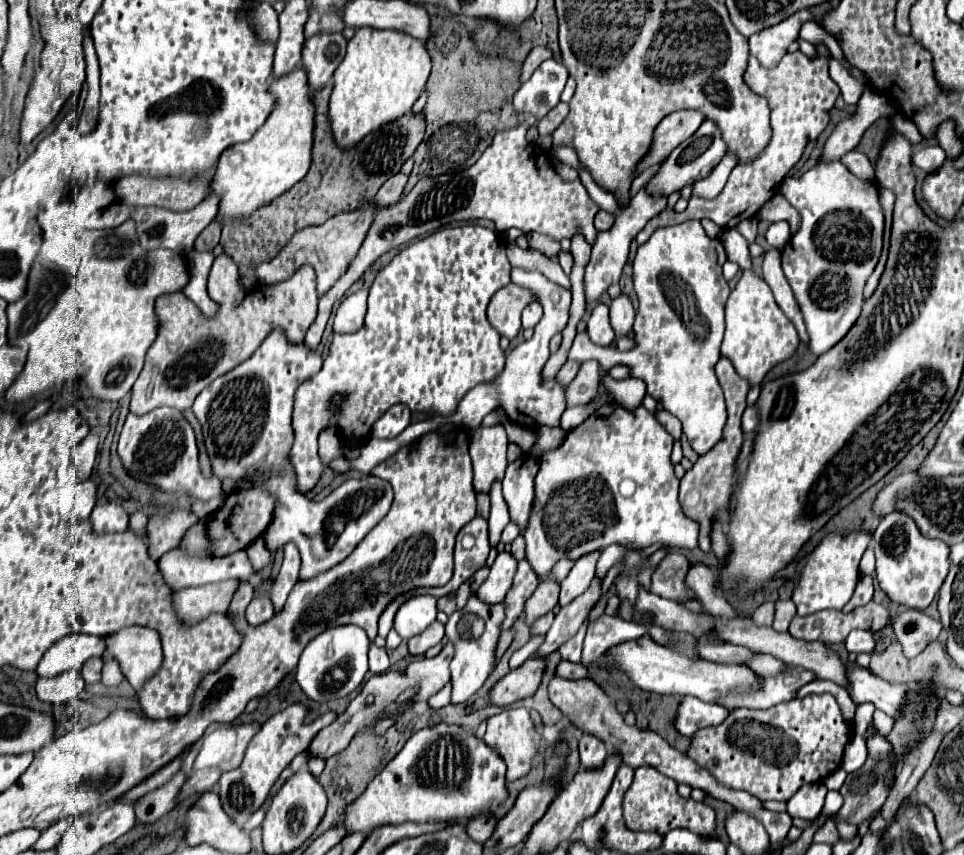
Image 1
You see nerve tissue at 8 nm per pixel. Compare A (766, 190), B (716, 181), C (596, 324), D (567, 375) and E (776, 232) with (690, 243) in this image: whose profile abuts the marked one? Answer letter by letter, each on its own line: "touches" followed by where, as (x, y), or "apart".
A: touches (669, 225)
B: apart
C: touches (594, 342)
D: touches (574, 360)
E: apart

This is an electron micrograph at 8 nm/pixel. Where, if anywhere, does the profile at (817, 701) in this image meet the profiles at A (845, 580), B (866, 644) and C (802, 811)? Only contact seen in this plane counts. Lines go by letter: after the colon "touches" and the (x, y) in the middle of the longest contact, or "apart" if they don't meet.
A: apart
B: apart
C: touches (803, 786)

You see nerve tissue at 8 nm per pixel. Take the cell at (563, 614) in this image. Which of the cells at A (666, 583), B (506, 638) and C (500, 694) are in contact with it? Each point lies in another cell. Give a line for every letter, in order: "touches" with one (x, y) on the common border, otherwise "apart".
A: apart
B: apart
C: touches (538, 657)

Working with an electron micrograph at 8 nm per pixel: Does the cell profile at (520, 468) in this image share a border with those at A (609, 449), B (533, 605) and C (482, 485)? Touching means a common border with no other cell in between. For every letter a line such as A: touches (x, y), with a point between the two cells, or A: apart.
A: touches (534, 498)
B: apart
C: touches (504, 473)

